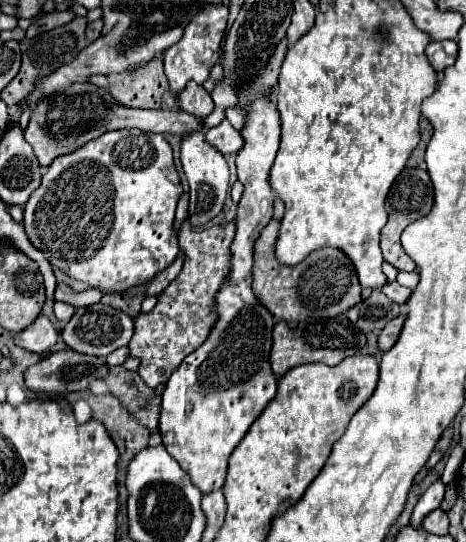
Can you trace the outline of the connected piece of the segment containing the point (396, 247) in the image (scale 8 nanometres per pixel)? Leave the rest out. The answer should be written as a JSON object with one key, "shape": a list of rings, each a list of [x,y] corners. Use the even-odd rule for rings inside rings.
{"shape":[[[404,169],[398,179],[394,181],[388,199],[386,199],[386,209],[388,209],[388,223],[382,229],[382,253],[384,253],[384,261],[392,263],[398,271],[416,271],[416,263],[406,255],[404,247],[400,245],[400,233],[402,229],[406,229],[408,223],[414,223],[416,219],[424,217],[430,213],[434,205],[434,189],[432,189],[432,181],[428,177],[426,171],[422,169]]]}

